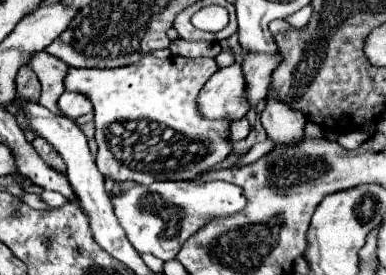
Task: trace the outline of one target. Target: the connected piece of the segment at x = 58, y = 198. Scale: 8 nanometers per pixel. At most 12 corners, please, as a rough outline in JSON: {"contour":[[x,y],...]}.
{"contour":[[43,191],[39,199],[43,199],[49,207],[69,203],[61,193]]}

